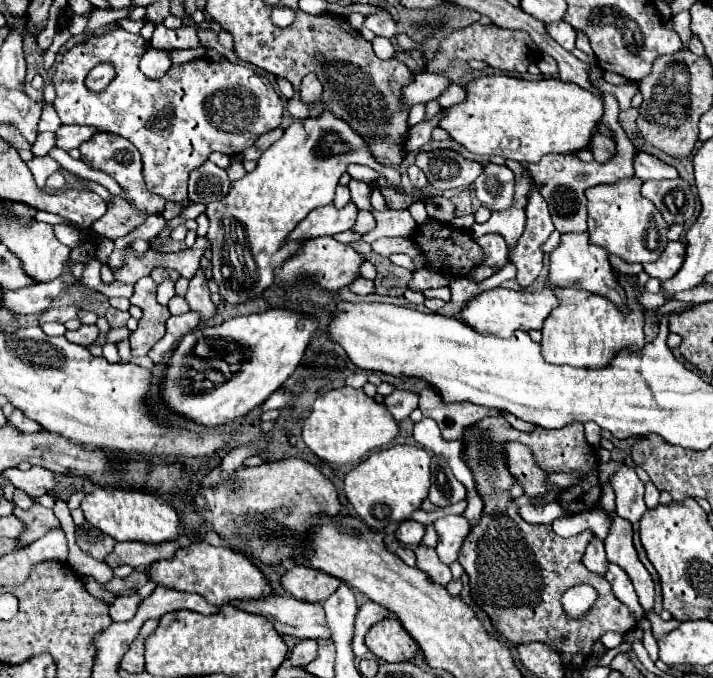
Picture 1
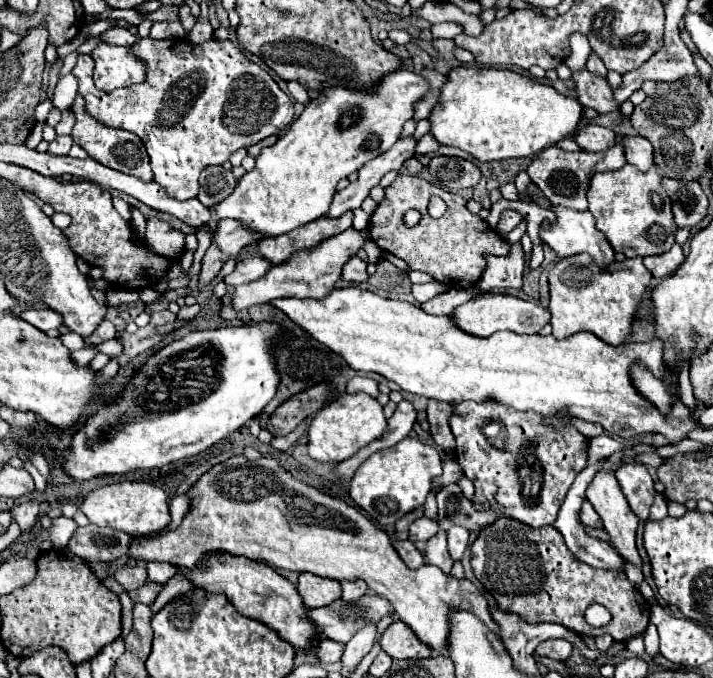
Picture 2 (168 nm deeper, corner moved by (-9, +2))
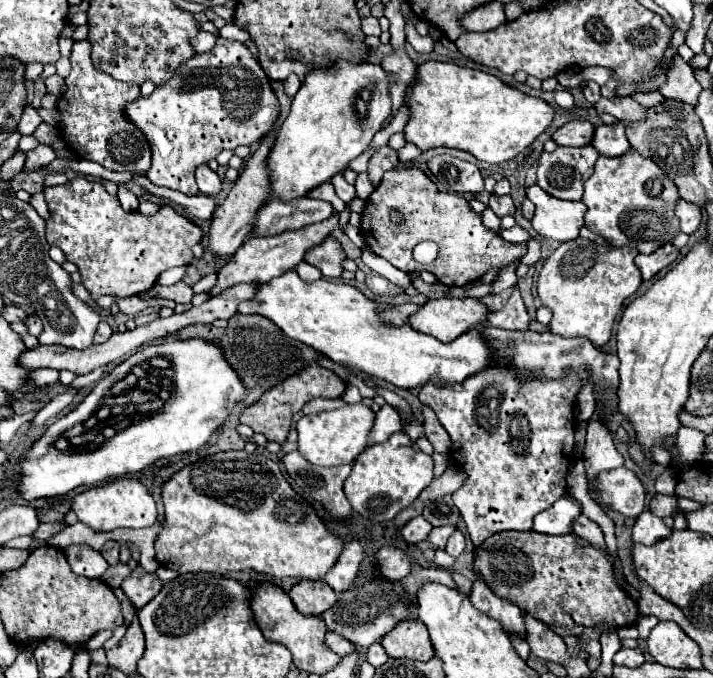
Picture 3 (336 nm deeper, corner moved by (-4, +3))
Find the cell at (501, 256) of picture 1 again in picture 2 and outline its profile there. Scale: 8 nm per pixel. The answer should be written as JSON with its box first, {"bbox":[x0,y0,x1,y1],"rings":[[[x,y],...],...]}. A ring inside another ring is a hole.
{"bbox":[498,209,524,237],"rings":[[[504,209],[502,215],[500,215],[500,221],[498,221],[498,233],[500,233],[502,237],[506,237],[506,233],[512,231],[522,219],[524,219],[524,217],[522,217],[518,211],[514,211],[514,209]]]}

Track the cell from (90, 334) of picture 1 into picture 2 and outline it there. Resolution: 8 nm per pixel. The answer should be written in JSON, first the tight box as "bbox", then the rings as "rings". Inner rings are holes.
{"bbox":[86,319,116,345],"rings":[[[104,319],[104,321],[98,325],[98,329],[86,339],[86,343],[88,343],[88,345],[98,345],[98,343],[102,343],[102,341],[106,341],[106,339],[114,339],[114,335],[116,335],[114,323],[110,323],[108,319]]]}

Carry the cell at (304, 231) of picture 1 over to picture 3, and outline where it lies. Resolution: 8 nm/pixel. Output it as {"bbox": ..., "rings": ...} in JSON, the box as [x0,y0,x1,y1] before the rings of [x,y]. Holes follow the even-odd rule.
{"bbox":[209,212,339,296],"rings":[[[335,212],[333,216],[329,216],[323,222],[305,226],[301,230],[293,230],[293,232],[283,232],[277,236],[269,236],[269,238],[247,238],[239,250],[231,256],[231,260],[219,270],[217,274],[217,284],[215,288],[209,292],[211,296],[221,292],[223,288],[241,284],[241,282],[269,282],[271,278],[277,278],[281,274],[285,274],[287,270],[293,270],[299,262],[305,260],[305,254],[319,246],[325,238],[329,238],[335,230],[339,228],[339,214]]]}

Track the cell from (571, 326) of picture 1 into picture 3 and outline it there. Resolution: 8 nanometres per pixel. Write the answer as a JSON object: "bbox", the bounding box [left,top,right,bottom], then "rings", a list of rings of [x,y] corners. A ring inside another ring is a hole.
{"bbox":[539,236,641,346],"rings":[[[579,236],[579,240],[561,244],[545,262],[539,274],[541,304],[553,312],[549,328],[559,336],[585,336],[597,346],[605,346],[611,338],[615,316],[625,298],[629,298],[641,280],[635,266],[633,248],[613,248],[609,244],[595,244]]]}

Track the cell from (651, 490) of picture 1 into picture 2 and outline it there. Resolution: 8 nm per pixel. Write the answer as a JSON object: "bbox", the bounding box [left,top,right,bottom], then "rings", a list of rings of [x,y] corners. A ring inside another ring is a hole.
{"bbox":[648,495,666,521],"rings":[[[656,495],[654,499],[654,505],[650,509],[650,517],[648,521],[660,521],[666,517],[666,501],[664,501],[664,495]]]}

